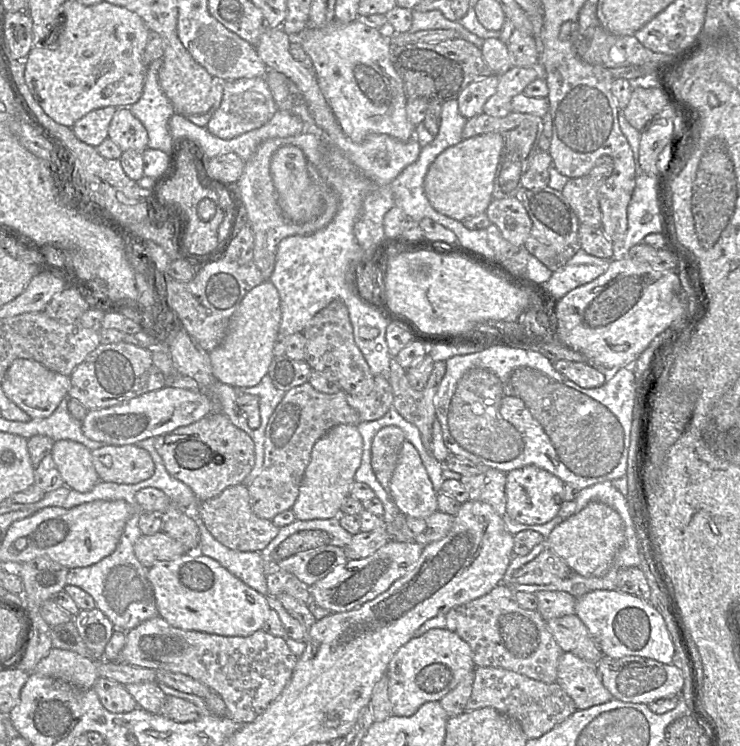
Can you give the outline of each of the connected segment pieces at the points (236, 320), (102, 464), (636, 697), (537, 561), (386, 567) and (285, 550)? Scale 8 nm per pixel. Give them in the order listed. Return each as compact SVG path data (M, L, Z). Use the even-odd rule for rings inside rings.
M265 280L243 297L230 318L223 340L209 352L214 379L238 389L257 385L268 373L274 358L272 351L280 322L279 293L269 280Z
M105 445L91 451L94 468L103 482L137 484L151 478L155 464L137 445Z
M603 655L597 669L602 684L613 699L628 703L649 705L659 699L676 696L684 685L682 671L675 665L639 656L612 658Z
M546 548L535 559L516 570L510 578L509 585L517 586L521 584L547 585L569 578L573 573L572 569L552 550Z
M390 540L372 555L349 560L336 567L326 577L311 588L311 598L320 607L331 613L346 612L360 607L387 591L395 581L407 574L417 563L424 546L416 542L397 542Z
M304 530L288 537L275 551L275 562L289 558L297 553L332 543L330 535L322 530Z

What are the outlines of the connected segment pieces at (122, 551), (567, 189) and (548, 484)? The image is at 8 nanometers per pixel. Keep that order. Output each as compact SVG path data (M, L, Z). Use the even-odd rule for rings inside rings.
M138 509L129 518L111 555L91 566L70 569L66 577L66 585L77 586L87 592L94 599L96 608L112 622L114 630L124 632L158 616L153 588L148 580L148 569L139 562L134 553L134 546L143 535L139 528L142 514Z
M602 156L586 175L570 178L561 190L581 224L601 227L598 188L611 172L611 157Z
M536 466L514 469L506 474L506 514L521 524L545 524L558 515L564 502L564 486L561 479Z

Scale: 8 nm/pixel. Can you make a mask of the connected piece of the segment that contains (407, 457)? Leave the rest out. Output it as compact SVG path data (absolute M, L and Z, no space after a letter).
M405 440L390 484L390 496L406 516L425 518L438 511L437 492L415 446Z

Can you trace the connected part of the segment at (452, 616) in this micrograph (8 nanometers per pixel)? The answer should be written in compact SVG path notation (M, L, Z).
M499 584L489 593L454 607L445 614L445 617L446 628L469 644L476 667L502 668L547 684L556 682L558 662L564 652L557 644L538 610L528 610L521 607L517 603L515 591L511 587Z

